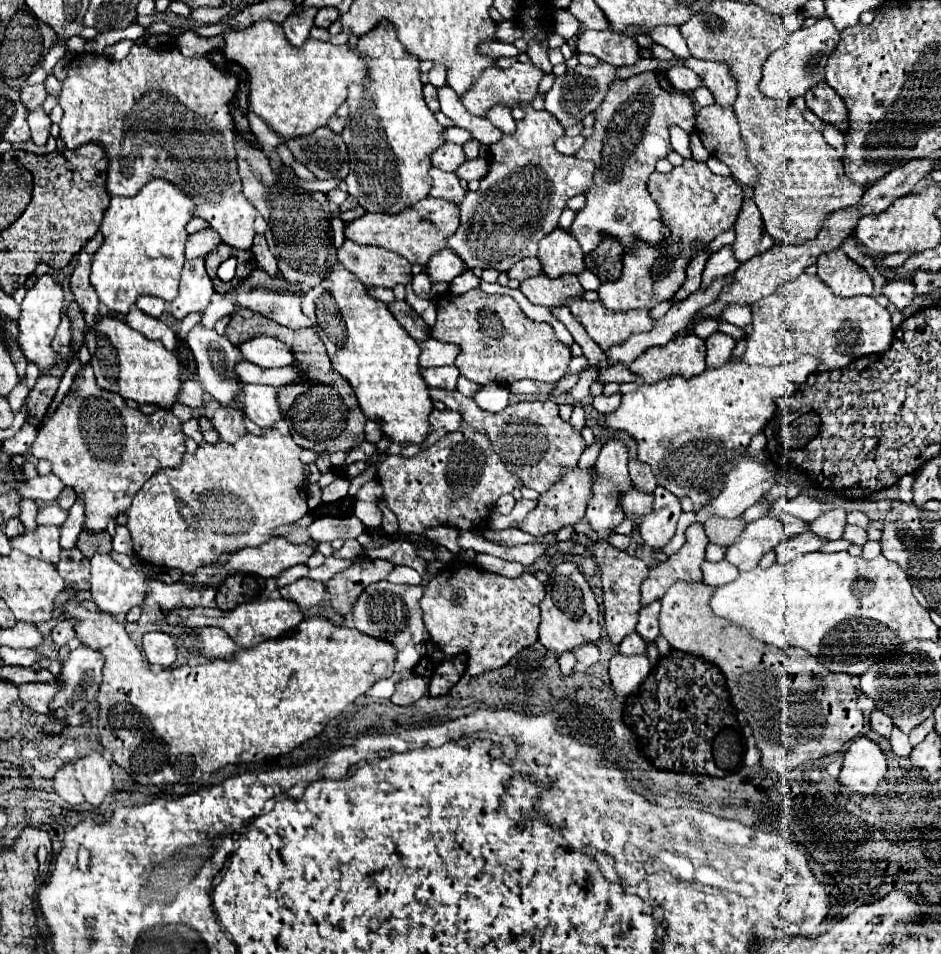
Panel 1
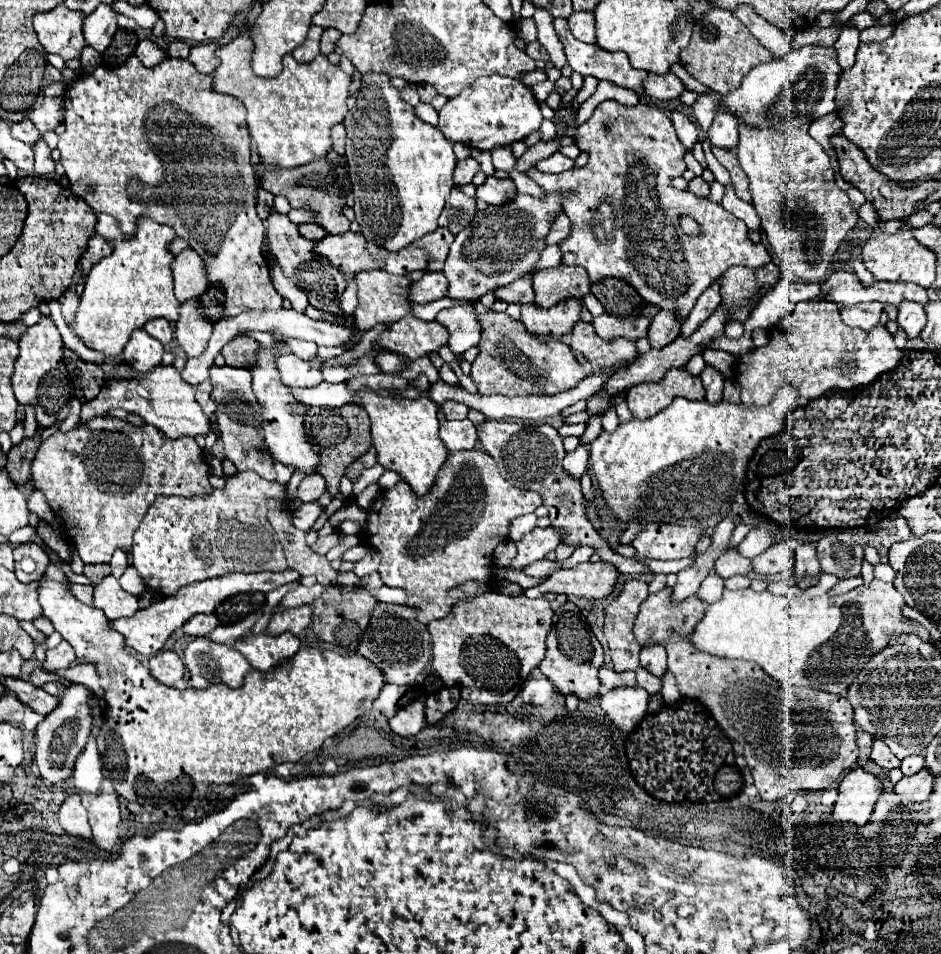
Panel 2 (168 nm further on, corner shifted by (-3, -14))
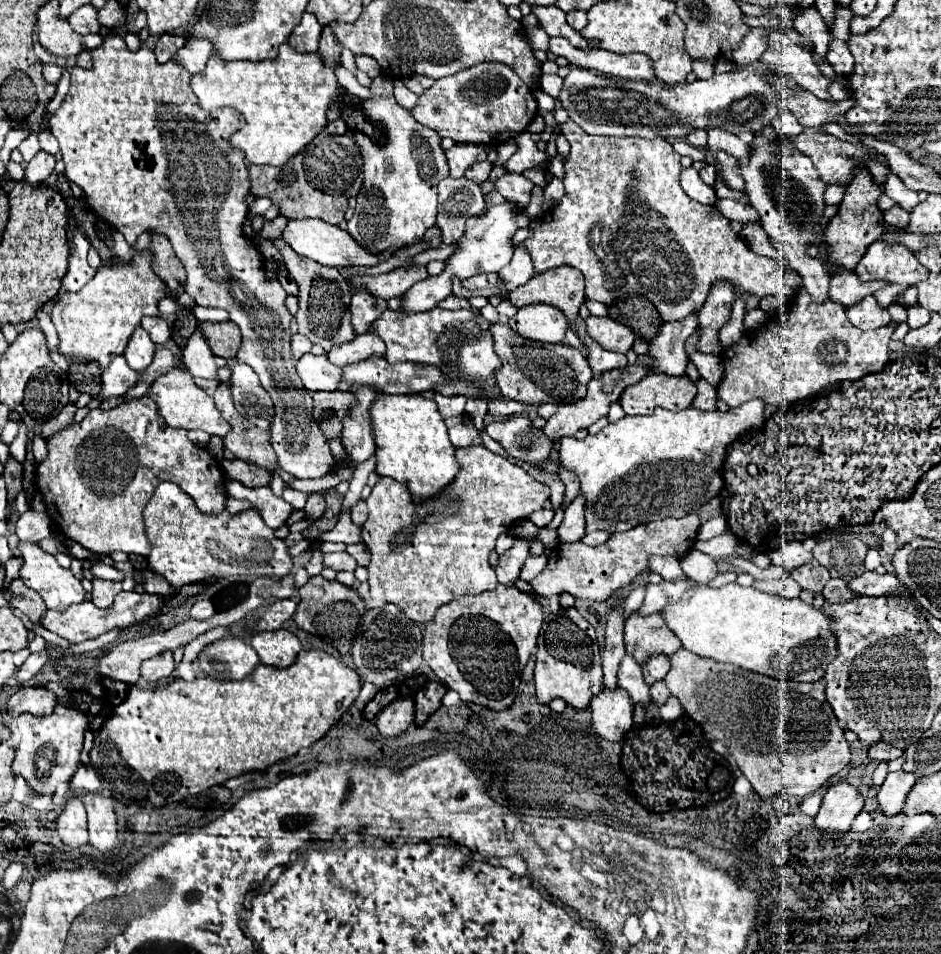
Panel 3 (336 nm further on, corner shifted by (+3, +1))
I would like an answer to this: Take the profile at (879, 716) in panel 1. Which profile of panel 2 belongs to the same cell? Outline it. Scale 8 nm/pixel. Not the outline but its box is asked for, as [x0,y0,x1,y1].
[871,740,901,770]

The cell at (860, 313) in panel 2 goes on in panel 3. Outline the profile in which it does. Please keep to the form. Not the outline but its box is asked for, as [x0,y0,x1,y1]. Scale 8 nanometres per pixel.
[845,295,891,329]

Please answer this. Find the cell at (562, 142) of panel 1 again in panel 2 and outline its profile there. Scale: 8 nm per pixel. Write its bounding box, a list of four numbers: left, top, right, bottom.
[537,152,573,174]

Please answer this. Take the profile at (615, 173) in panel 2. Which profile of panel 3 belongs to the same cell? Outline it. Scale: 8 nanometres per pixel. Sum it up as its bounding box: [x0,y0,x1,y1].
[525,121,795,323]

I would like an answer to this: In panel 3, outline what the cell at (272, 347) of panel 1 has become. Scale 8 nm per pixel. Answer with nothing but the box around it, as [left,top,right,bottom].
[295,353,341,391]

